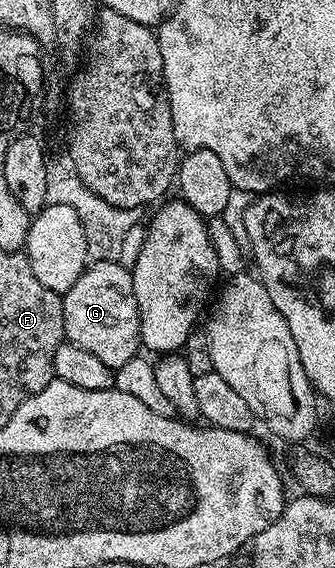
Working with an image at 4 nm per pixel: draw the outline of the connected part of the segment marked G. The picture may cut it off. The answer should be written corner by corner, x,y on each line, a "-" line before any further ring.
117,261
90,264
85,274
63,295
65,336
73,345
91,351
116,371
127,359
138,356
141,344
141,316
133,294
133,275

